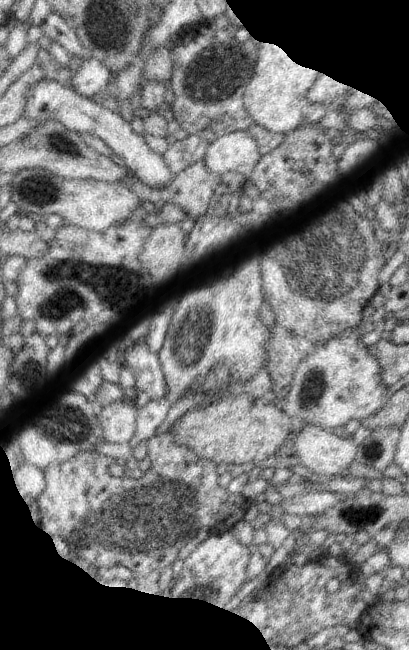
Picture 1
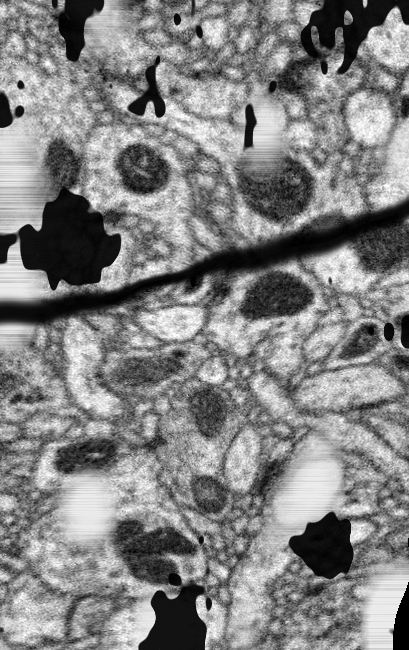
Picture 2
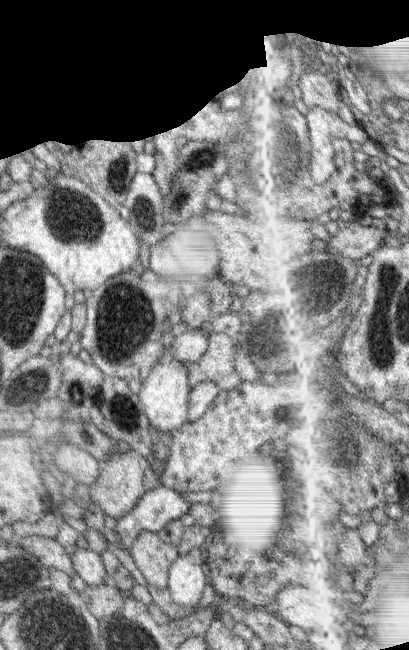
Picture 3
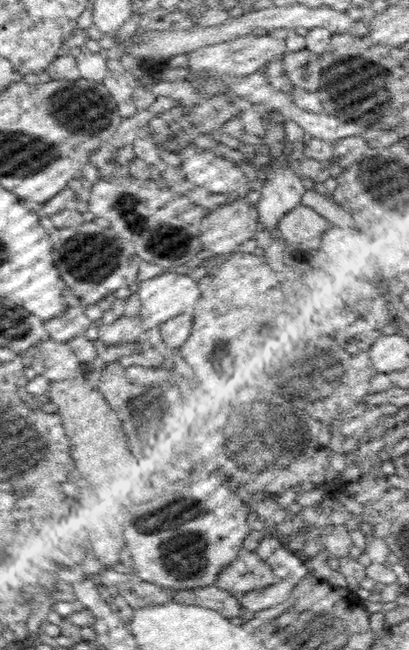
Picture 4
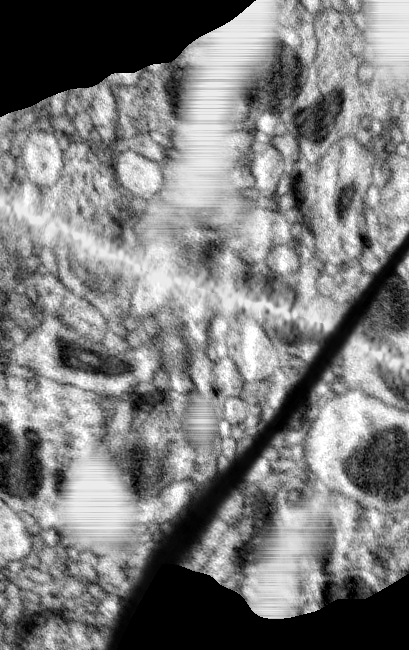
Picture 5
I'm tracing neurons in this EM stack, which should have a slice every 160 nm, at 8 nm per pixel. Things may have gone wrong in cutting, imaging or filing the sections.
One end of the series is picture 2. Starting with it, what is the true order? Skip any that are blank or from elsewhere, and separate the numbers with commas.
2, 5, 3, 4, 1

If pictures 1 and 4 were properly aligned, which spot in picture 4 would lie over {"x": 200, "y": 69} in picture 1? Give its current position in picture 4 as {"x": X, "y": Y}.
{"x": 385, "y": 179}

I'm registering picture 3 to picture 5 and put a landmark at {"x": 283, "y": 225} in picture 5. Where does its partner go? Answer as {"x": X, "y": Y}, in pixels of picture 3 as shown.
{"x": 77, "y": 499}

